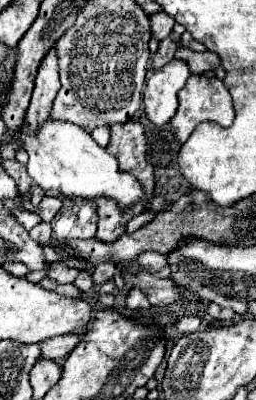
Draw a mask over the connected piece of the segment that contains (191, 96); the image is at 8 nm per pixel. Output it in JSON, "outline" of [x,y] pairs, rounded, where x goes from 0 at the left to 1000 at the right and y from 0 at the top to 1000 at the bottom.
{"outline":[[[770,188],[770,193],[738,193],[723,218],[699,228],[699,273],[691,288],[676,293],[668,313],[684,318],[691,348],[707,358],[730,353],[730,343],[746,338],[746,328],[793,308],[793,303],[840,303],[863,318],[895,318],[910,308],[910,258],[902,258],[902,238],[895,228],[879,228],[871,203],[855,203],[848,193],[801,193],[801,188]]]}

